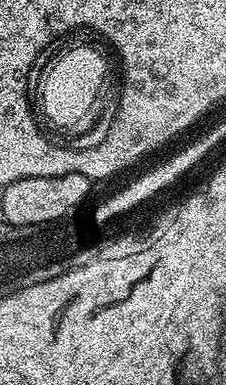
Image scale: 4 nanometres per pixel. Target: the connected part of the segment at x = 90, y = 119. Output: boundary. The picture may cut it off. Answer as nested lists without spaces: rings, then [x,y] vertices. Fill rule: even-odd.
[[[69,26],[69,30],[57,34],[57,38],[49,38],[49,42],[41,46],[41,54],[33,58],[33,66],[29,66],[29,74],[25,74],[25,94],[29,94],[29,98],[53,98],[53,102],[37,102],[37,106],[29,106],[29,114],[33,114],[33,122],[37,122],[37,130],[45,134],[45,142],[53,138],[53,146],[57,146],[57,138],[61,138],[61,146],[65,146],[65,150],[70,150],[72,145],[75,151],[79,151],[80,148],[89,151],[91,147],[97,146],[97,138],[93,138],[93,134],[97,134],[97,126],[101,126],[101,118],[109,118],[109,114],[117,114],[117,110],[122,108],[121,88],[128,77],[129,70],[125,70],[125,54],[121,54],[121,45],[113,42],[110,34],[104,34],[103,28],[97,26]],[[73,74],[77,74],[77,98],[73,98]]]

